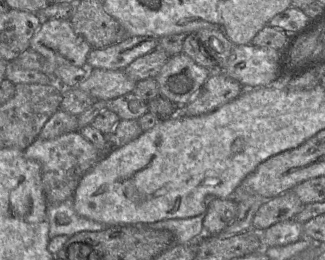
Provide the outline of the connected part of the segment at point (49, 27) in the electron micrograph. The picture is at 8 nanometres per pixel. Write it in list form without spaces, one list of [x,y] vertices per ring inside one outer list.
[[[49,19],[41,24],[30,42],[30,48],[50,63],[86,66],[92,47],[72,28],[70,20]]]

